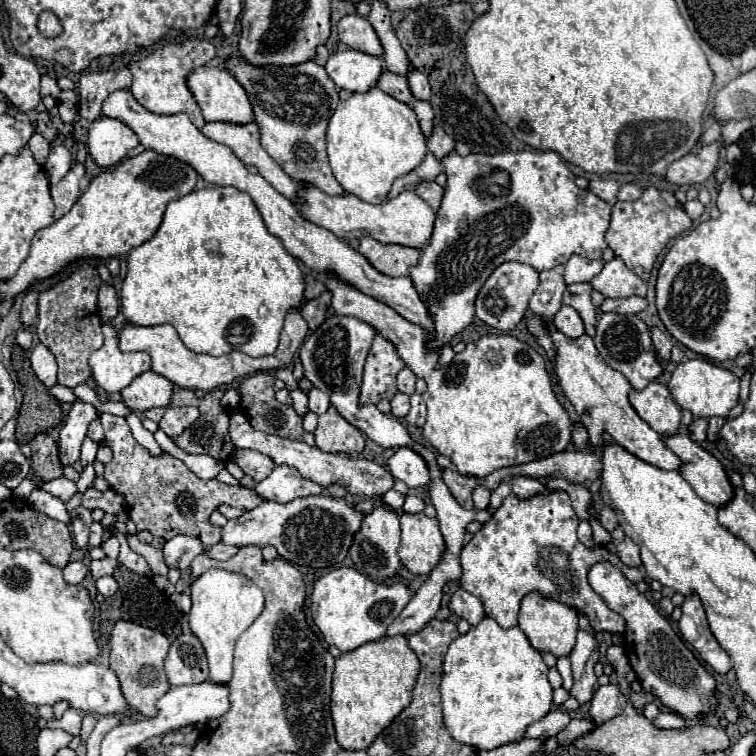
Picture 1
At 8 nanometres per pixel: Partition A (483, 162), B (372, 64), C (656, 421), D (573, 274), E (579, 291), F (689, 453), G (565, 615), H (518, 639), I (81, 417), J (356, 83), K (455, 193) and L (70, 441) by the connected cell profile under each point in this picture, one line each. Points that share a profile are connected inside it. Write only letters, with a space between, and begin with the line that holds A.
A K
B J
C
D
E
F
G
H
I L

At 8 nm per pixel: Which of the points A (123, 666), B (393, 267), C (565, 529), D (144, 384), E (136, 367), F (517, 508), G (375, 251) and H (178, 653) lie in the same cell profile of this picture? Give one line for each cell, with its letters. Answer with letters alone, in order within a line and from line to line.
A
B G
C F
D
E
H

